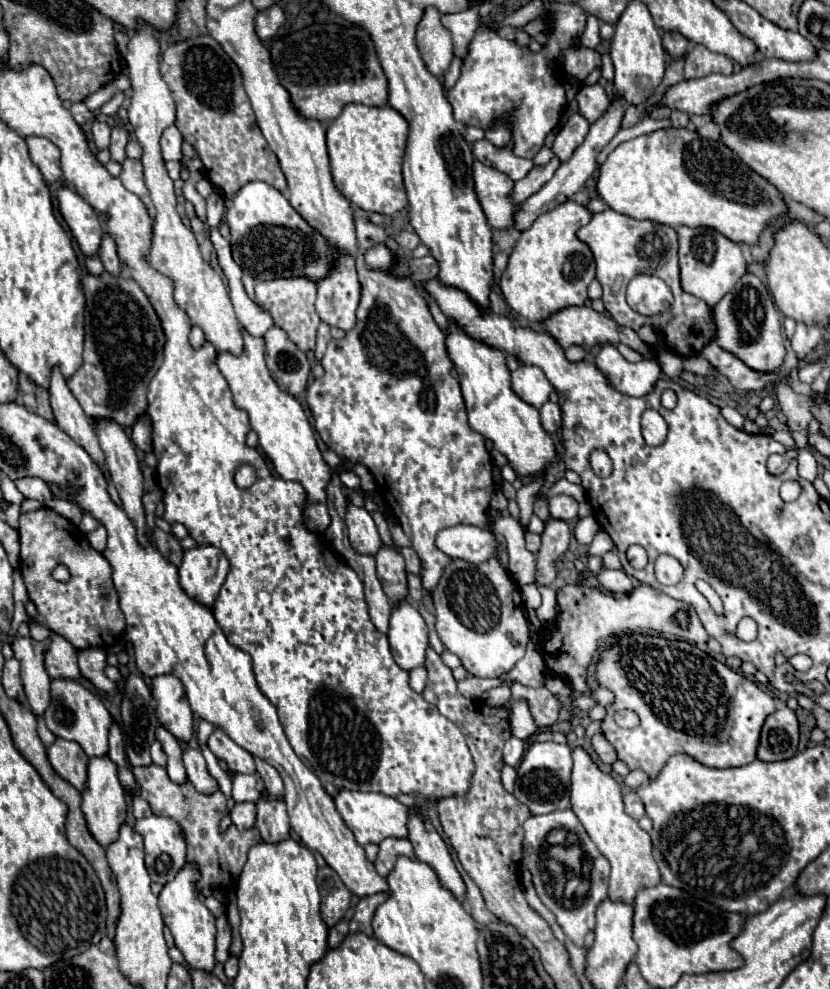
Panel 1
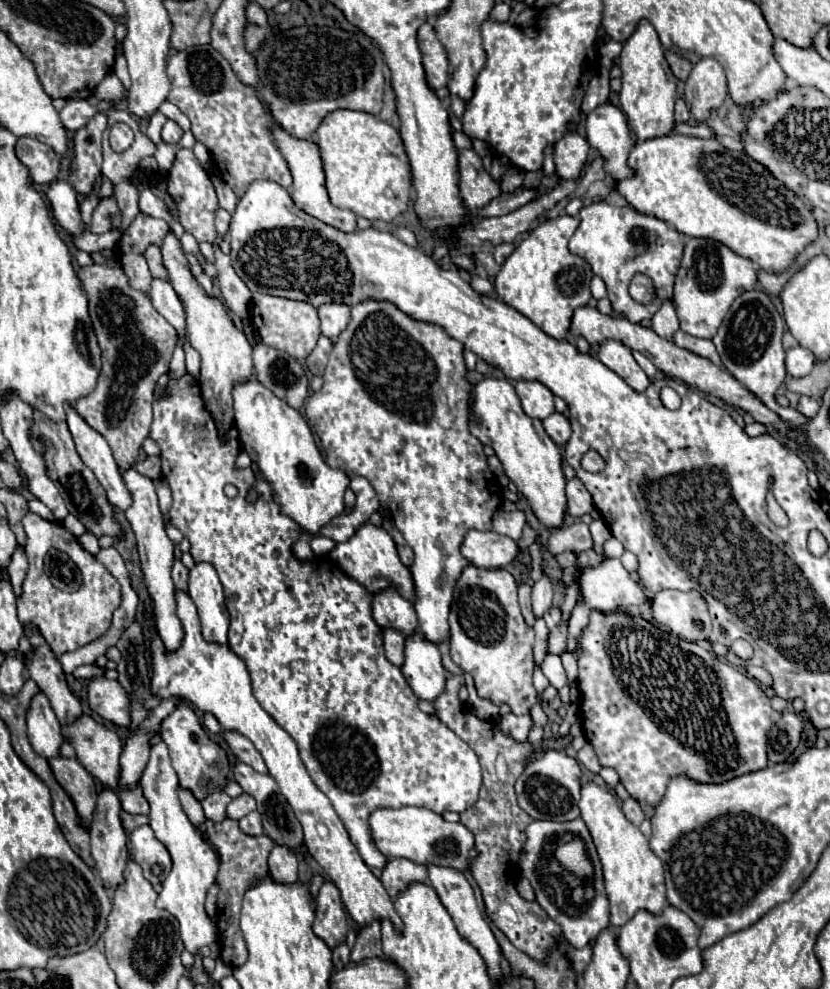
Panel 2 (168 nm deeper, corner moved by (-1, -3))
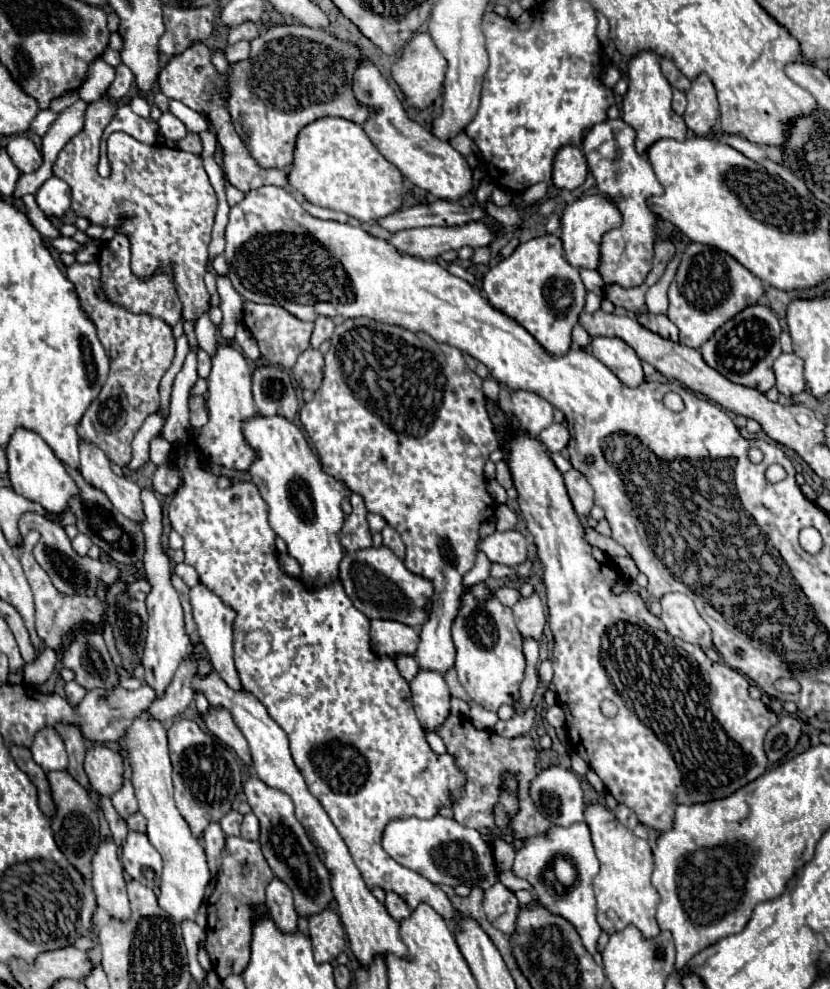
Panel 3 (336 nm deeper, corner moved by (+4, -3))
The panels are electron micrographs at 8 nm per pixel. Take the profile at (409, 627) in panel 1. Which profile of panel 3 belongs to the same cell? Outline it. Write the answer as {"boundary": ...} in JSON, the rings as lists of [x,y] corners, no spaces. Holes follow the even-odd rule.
{"boundary":[[[424,671],[410,683],[414,709],[424,731],[438,731],[450,715],[450,691],[440,673]]]}

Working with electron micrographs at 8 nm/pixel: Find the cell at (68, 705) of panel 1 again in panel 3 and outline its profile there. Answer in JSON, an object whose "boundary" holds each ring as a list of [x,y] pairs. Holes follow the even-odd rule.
{"boundary":[[[94,745],[84,761],[90,785],[100,795],[112,797],[124,783],[124,761],[106,745]]]}

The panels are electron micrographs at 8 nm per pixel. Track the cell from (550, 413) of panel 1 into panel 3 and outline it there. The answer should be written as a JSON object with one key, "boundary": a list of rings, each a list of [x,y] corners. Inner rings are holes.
{"boundary":[[[550,425],[548,429],[544,429],[540,433],[540,441],[544,443],[544,447],[552,453],[558,453],[562,451],[566,445],[568,445],[568,439],[570,439],[570,433],[568,433],[568,427],[566,425]]]}

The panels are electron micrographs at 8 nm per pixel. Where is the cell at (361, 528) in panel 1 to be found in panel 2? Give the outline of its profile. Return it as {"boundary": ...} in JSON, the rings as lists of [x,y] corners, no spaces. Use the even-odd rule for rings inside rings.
{"boundary":[[[367,521],[367,523],[357,527],[357,531],[351,539],[347,539],[345,543],[337,543],[335,549],[329,555],[349,577],[353,577],[355,581],[365,585],[365,589],[369,593],[379,593],[381,589],[395,587],[409,601],[415,599],[411,571],[399,561],[395,543],[393,543],[393,539],[389,537],[389,533],[385,529],[381,529],[381,527]]]}

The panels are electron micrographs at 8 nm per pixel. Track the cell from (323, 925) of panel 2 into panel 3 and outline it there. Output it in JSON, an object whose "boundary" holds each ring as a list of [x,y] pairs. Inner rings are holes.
{"boundary":[[[332,909],[310,919],[310,937],[316,963],[332,963],[346,949],[346,933]]]}

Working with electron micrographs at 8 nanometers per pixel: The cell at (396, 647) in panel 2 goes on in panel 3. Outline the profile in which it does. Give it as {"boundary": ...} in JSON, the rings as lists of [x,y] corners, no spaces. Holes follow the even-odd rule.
{"boundary":[[[400,655],[400,657],[396,657],[394,661],[396,661],[396,667],[398,667],[398,671],[402,673],[402,677],[410,683],[410,681],[416,677],[416,671],[420,669],[418,663],[416,663],[416,659],[414,659],[414,657],[406,657],[406,655]]]}

